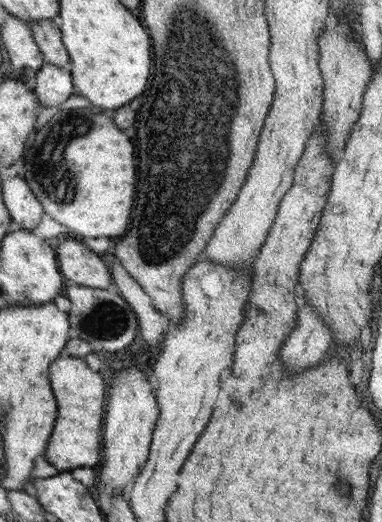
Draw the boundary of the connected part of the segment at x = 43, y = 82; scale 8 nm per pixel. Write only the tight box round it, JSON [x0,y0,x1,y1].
[33,63,73,107]

